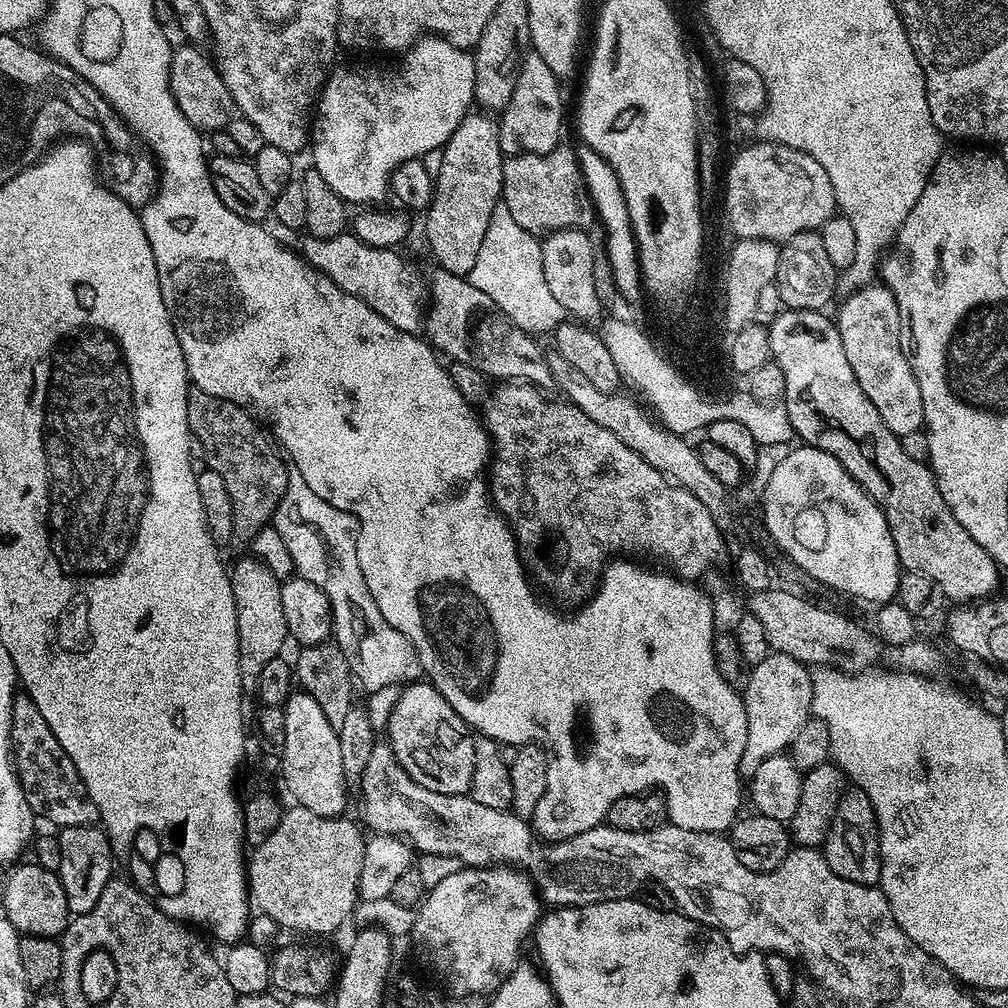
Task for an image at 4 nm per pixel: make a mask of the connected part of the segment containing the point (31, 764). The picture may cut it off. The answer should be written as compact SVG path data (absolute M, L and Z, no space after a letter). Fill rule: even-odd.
M27 694L17 695L12 701L12 758L26 802L41 821L49 820L57 829L92 826L99 821L98 806L94 806L78 770L70 762L70 754L62 750L54 730L42 718L42 710Z

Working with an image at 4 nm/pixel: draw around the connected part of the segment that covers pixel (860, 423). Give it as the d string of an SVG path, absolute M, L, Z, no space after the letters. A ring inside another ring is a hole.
M810 310L781 311L781 316L773 324L767 325L770 338L771 359L781 367L785 375L785 390L782 403L788 411L790 422L797 437L805 445L815 445L826 454L833 455L841 463L853 479L864 488L866 494L876 505L884 511L890 534L894 538L896 553L901 565L909 572L921 572L926 578L934 578L938 586L944 591L945 597L952 602L979 602L995 593L1001 587L1001 569L991 554L950 514L950 506L946 506L946 498L936 485L936 475L931 467L923 460L910 458L906 450L902 450L900 437L882 422L882 414L866 398L854 370L846 359L846 350L842 346L840 329L837 321L832 320L823 311Z

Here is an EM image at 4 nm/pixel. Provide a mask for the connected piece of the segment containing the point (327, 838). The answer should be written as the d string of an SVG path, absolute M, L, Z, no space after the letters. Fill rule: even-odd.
M292 806L285 811L274 834L270 834L262 846L251 849L246 864L251 903L255 907L257 904L260 907L257 909L281 929L289 928L292 932L332 932L344 923L349 923L360 894L358 878L362 874L366 836L360 833L359 823L356 825L348 819L344 816L314 814L314 810Z

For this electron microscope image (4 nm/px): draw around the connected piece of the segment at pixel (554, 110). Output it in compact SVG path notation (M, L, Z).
M528 50L520 57L518 78L514 82L514 95L506 102L504 111L499 113L500 148L508 156L530 154L546 154L550 150L561 147L560 131L564 128L564 96L560 93L561 81L552 73L550 66L542 62L542 58L534 51Z

